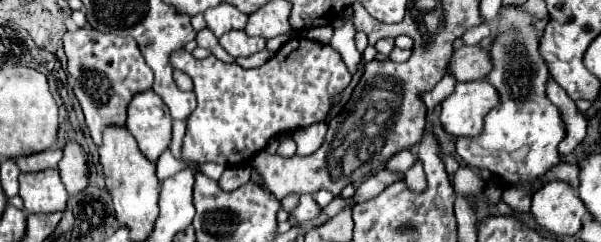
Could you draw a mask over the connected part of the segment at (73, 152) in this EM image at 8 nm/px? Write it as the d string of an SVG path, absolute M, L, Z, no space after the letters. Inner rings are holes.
M69 141L63 147L63 157L59 161L61 181L67 187L69 195L81 193L87 187L87 155L81 145Z

